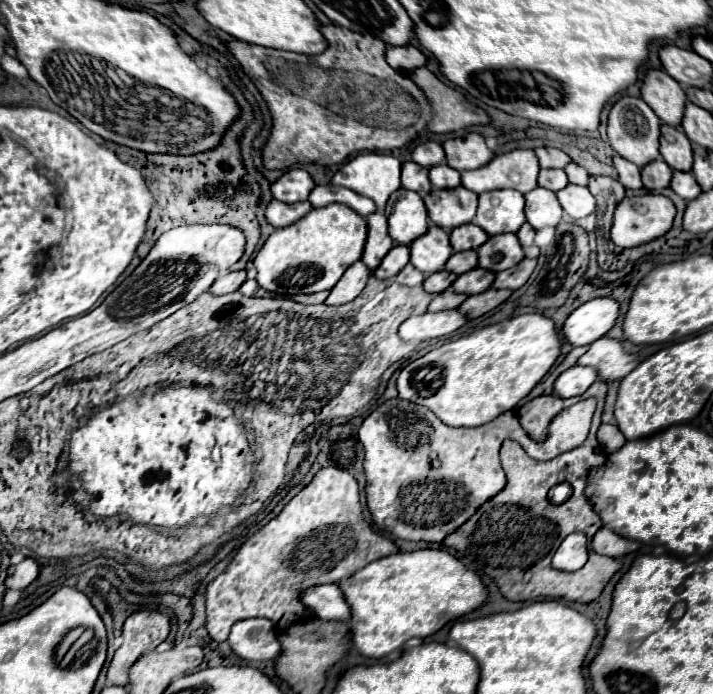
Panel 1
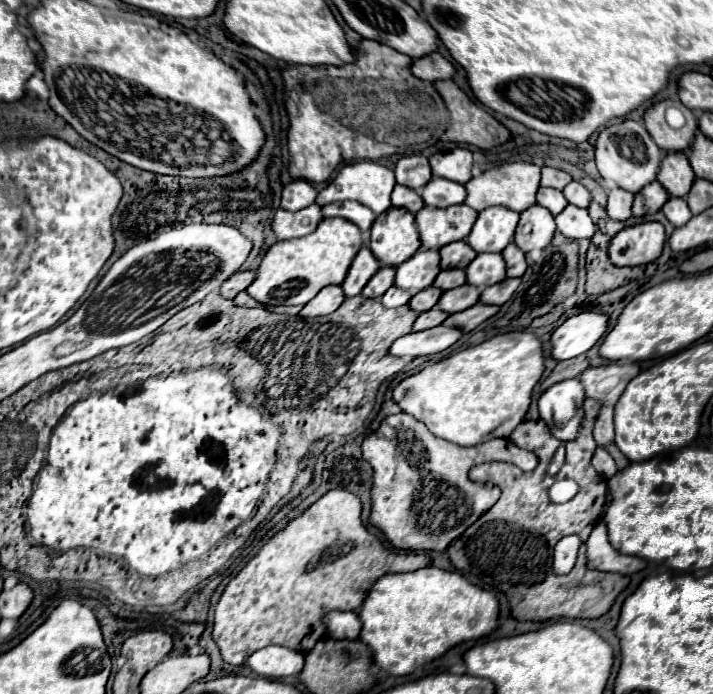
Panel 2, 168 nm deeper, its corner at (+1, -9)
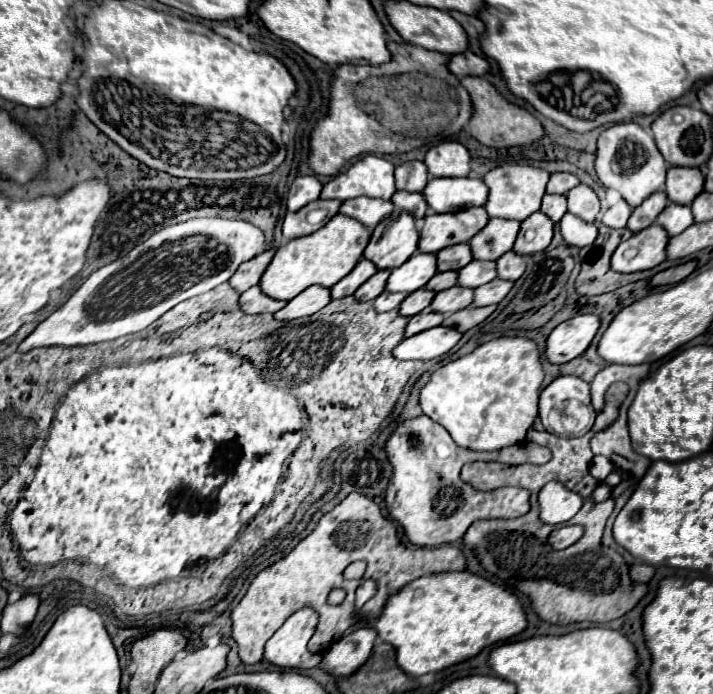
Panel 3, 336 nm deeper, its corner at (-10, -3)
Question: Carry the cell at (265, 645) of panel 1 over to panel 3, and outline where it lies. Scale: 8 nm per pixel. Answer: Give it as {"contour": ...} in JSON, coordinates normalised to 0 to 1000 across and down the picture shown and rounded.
{"contour":[[[422,875],[403,889],[372,929],[372,952],[388,961],[405,964],[436,964],[445,961],[447,944],[431,938],[431,927],[442,912],[445,880],[439,875]]]}

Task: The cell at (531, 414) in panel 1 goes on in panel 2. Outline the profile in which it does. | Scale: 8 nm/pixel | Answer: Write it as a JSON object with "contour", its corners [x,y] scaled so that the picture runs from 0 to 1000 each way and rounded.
{"contour":[[[819,578],[819,607],[813,612],[813,627],[805,635],[791,635],[794,670],[780,690],[805,690],[813,705],[797,725],[774,725],[769,705],[777,699],[777,687],[769,687],[767,676],[785,644],[785,635],[771,624],[771,612],[760,604],[732,607],[715,633],[746,653],[752,653],[757,667],[749,679],[735,682],[718,667],[690,664],[676,667],[662,676],[662,684],[670,684],[673,693],[690,693],[701,699],[701,722],[682,736],[665,756],[659,756],[642,777],[637,777],[626,797],[634,814],[659,831],[668,840],[684,849],[701,849],[715,866],[718,886],[729,895],[766,895],[777,889],[802,889],[802,892],[833,892],[847,886],[870,852],[881,843],[881,831],[870,826],[844,826],[822,817],[822,791],[819,782],[811,797],[811,811],[799,829],[783,831],[774,826],[774,794],[777,785],[794,771],[813,771],[816,780],[825,777],[830,759],[842,748],[847,719],[850,719],[850,690],[830,673],[830,653],[836,635],[830,630],[833,604],[839,595],[839,578]]]}

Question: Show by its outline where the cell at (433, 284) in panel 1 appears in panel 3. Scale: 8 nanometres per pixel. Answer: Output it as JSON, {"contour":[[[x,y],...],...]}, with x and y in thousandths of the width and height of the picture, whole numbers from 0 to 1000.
{"contour":[[[588,416],[588,419],[576,422],[576,425],[571,425],[565,431],[565,437],[560,439],[560,454],[579,457],[579,454],[590,451],[593,445],[602,442],[602,437],[604,437],[607,428],[610,428],[610,422],[607,419],[599,419],[599,416]]]}

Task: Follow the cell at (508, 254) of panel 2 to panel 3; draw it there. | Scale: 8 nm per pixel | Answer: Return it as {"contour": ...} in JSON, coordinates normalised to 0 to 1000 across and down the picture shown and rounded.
{"contour":[[[717,362],[697,376],[697,399],[700,402],[725,405],[734,396],[734,390],[736,390],[734,373],[728,367],[719,367]]]}

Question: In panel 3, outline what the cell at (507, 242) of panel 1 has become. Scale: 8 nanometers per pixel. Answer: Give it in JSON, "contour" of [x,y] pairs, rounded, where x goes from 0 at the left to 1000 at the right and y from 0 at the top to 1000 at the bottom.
{"contour":[[[661,376],[655,385],[649,385],[644,390],[641,399],[641,411],[644,414],[658,414],[666,416],[677,408],[686,408],[689,402],[694,402],[694,376]]]}

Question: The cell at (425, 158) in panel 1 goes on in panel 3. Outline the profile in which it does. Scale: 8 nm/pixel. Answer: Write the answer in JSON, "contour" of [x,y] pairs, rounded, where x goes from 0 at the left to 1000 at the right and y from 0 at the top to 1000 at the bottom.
{"contour":[[[574,232],[554,244],[554,269],[557,275],[593,275],[602,252],[593,232]]]}

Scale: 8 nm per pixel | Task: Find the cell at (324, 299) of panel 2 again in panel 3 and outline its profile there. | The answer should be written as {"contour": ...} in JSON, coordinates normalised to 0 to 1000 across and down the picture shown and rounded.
{"contour":[[[439,411],[439,414],[431,414],[417,428],[411,428],[408,434],[403,434],[403,439],[397,445],[386,448],[383,460],[388,460],[388,463],[408,463],[408,460],[433,457],[433,454],[445,451],[447,445],[453,445],[461,434],[464,434],[461,416]]]}

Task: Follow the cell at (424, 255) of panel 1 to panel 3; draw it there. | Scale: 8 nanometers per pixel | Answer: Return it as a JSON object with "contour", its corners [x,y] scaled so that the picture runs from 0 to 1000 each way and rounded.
{"contour":[[[582,365],[565,385],[554,385],[548,390],[540,416],[543,419],[562,419],[562,422],[579,422],[590,416],[607,396],[613,393],[613,379],[610,367],[604,365]]]}

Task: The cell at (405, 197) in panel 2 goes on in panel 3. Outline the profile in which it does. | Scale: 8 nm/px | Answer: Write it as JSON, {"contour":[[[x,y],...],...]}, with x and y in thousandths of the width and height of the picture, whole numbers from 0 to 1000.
{"contour":[[[557,275],[551,284],[548,284],[551,295],[560,298],[562,304],[571,304],[576,307],[585,318],[590,318],[596,310],[599,310],[599,293],[593,287],[590,278],[571,278],[571,275]]]}

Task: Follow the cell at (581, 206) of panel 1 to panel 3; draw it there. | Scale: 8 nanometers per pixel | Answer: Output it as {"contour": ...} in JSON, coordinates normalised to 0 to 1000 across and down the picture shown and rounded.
{"contour":[[[795,310],[787,316],[787,339],[790,347],[801,356],[823,356],[837,344],[837,327],[832,321],[818,321],[806,316],[806,310]]]}

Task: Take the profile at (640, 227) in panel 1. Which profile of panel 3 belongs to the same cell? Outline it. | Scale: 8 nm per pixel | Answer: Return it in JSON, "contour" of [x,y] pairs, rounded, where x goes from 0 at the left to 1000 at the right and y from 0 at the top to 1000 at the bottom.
{"contour":[[[913,324],[899,336],[891,336],[885,344],[874,347],[863,359],[857,370],[857,388],[865,393],[891,393],[916,388],[933,376],[935,350],[938,350],[935,333],[930,333],[921,324]]]}

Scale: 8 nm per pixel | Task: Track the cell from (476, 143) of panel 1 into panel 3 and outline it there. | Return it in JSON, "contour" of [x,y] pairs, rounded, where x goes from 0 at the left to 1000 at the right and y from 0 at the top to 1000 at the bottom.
{"contour":[[[624,203],[604,212],[593,232],[604,255],[655,255],[661,226],[647,206]]]}

